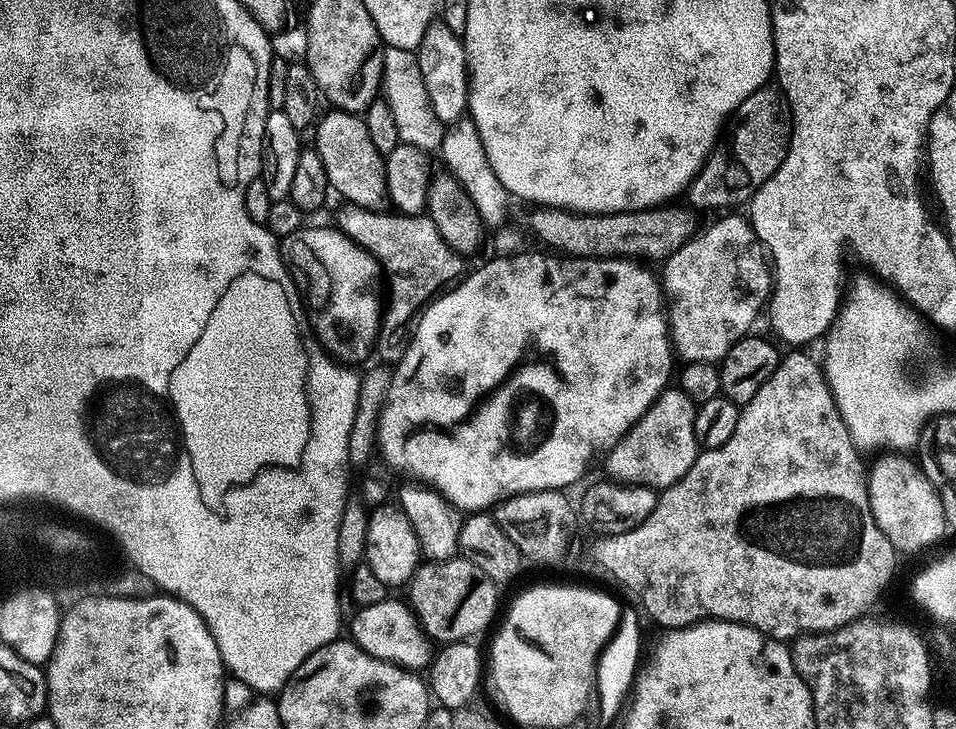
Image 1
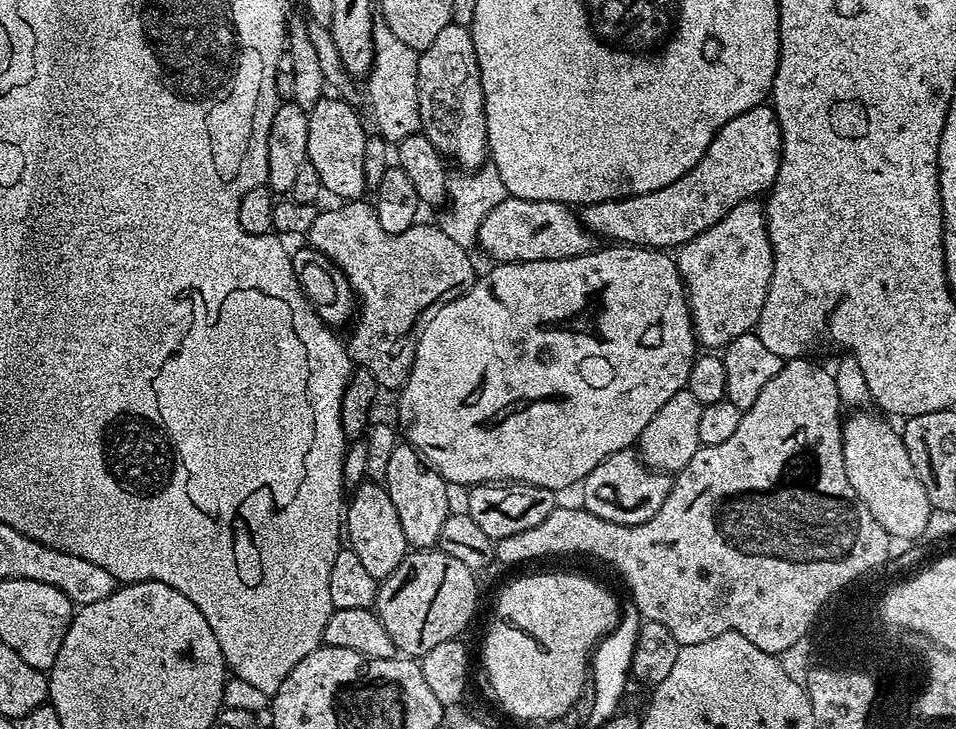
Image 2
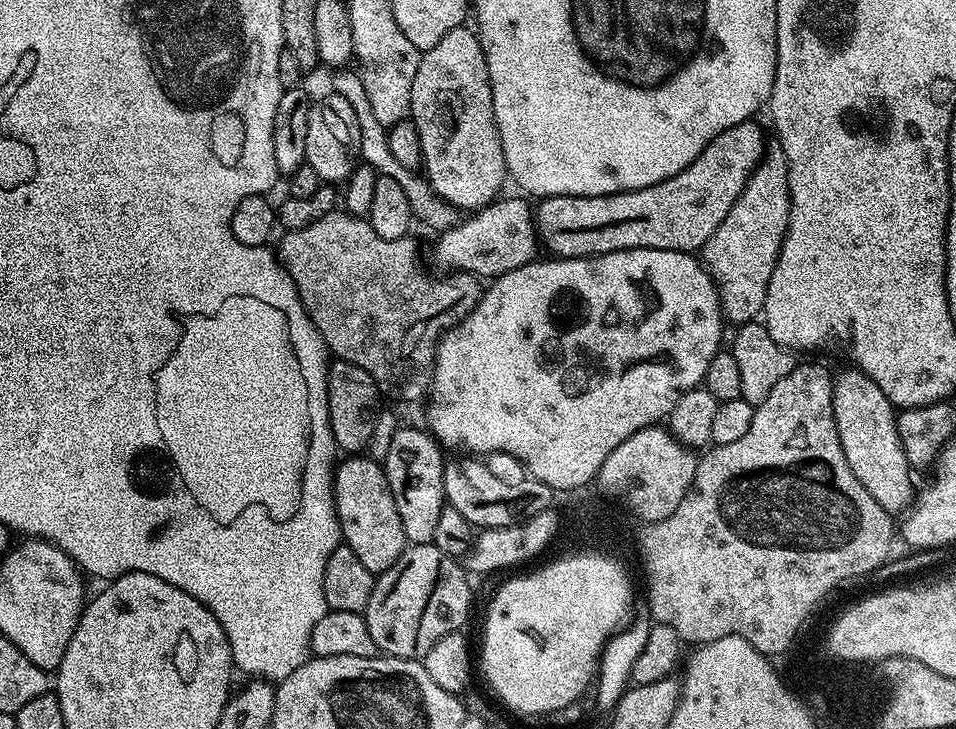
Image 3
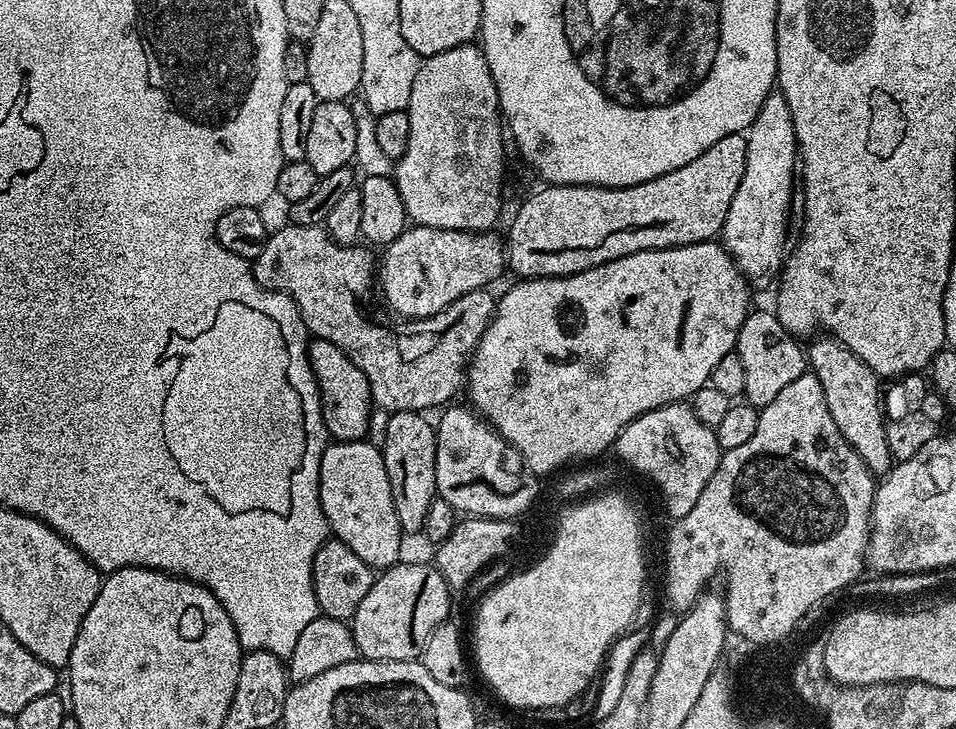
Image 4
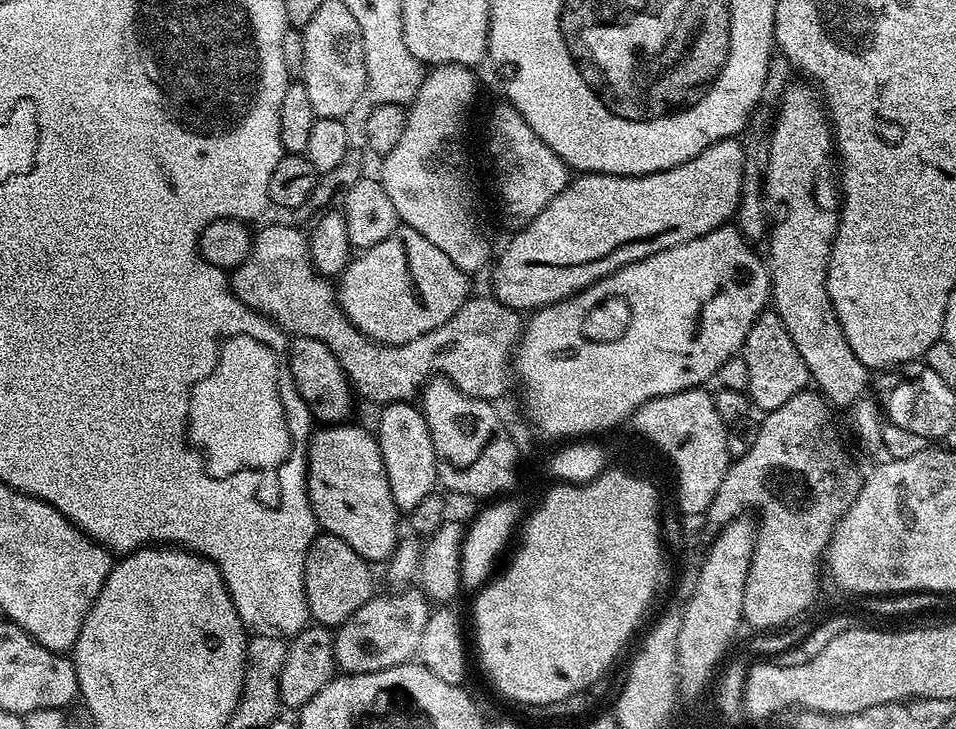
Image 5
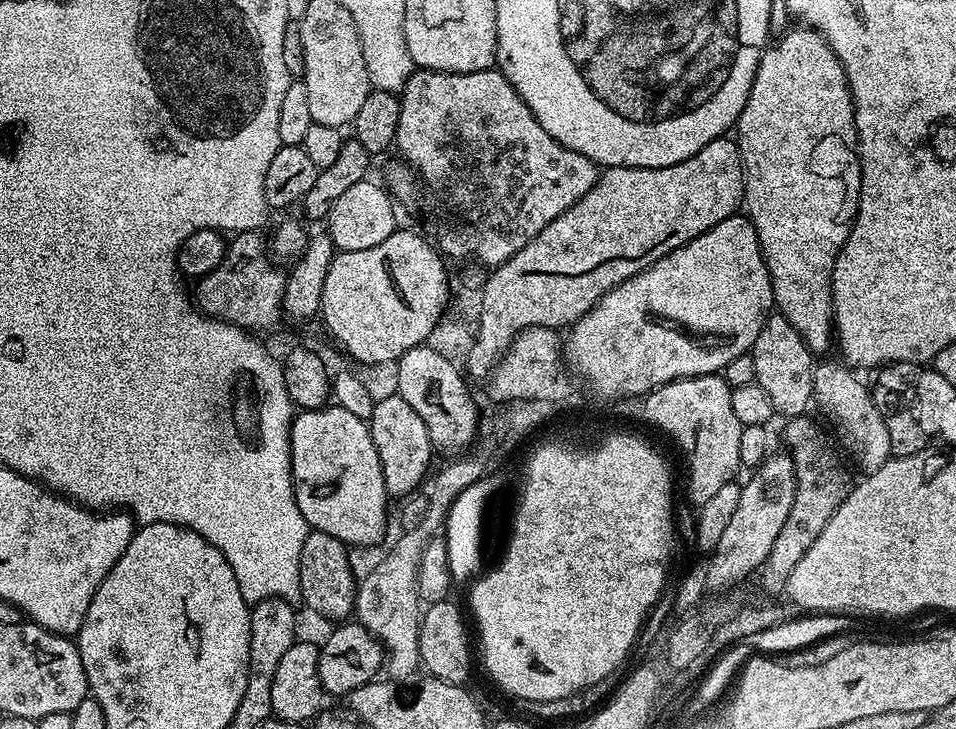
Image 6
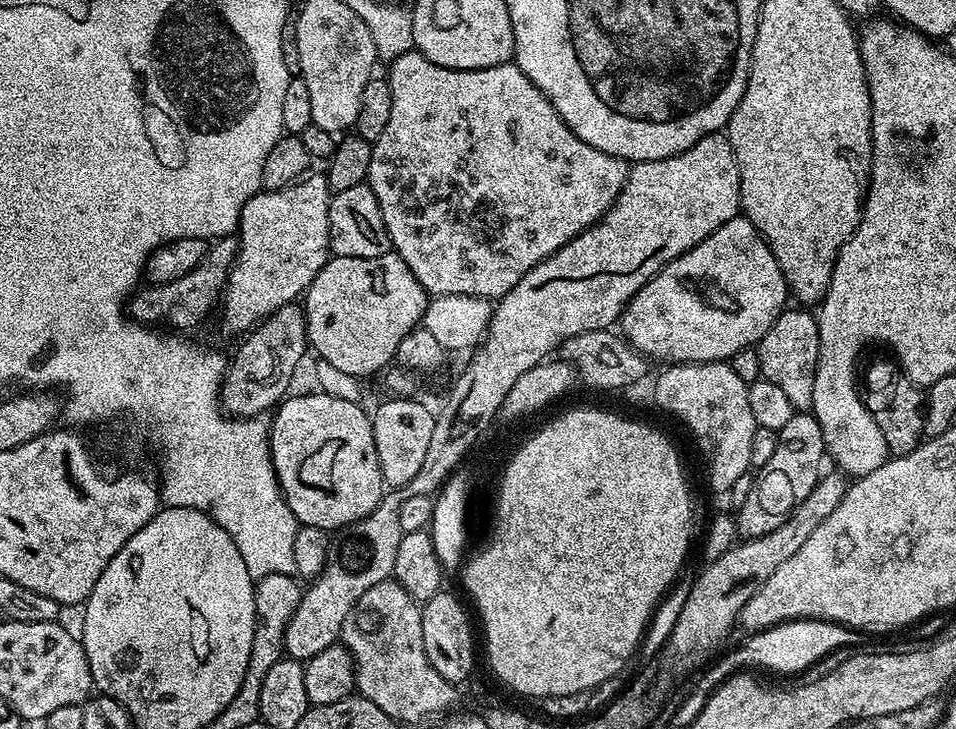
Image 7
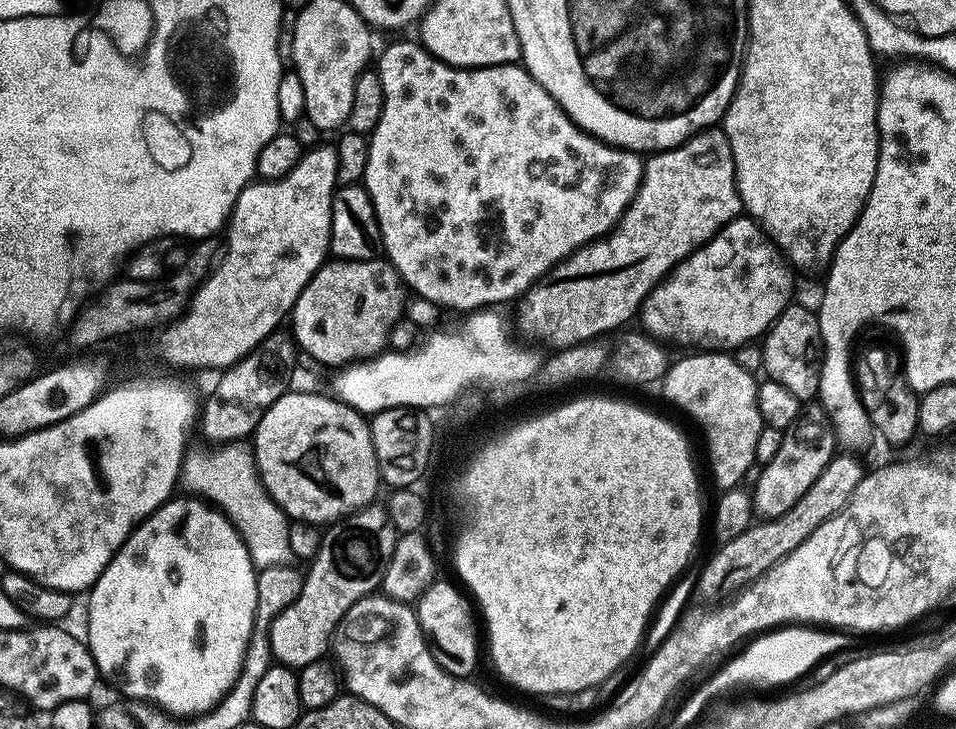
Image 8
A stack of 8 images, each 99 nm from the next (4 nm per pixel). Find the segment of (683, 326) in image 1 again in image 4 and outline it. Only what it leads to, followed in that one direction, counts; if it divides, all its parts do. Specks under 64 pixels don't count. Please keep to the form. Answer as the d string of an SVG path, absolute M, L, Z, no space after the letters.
M773 90L766 102L762 102L762 110L754 114L754 122L750 122L743 135L746 138L746 170L726 214L722 243L753 289L771 289L786 259L788 215L792 212L792 175L795 177L798 172L794 124L786 98L779 90Z

